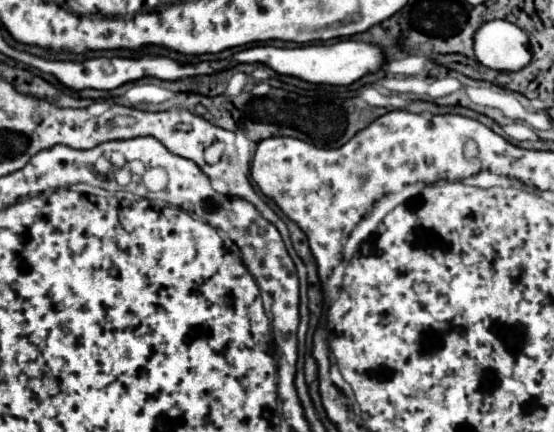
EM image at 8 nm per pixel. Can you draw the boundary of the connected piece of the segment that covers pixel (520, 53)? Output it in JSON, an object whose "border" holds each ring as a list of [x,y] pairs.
{"border":[[[488,21],[474,35],[476,59],[494,71],[520,71],[532,55],[528,35],[510,21]]]}

